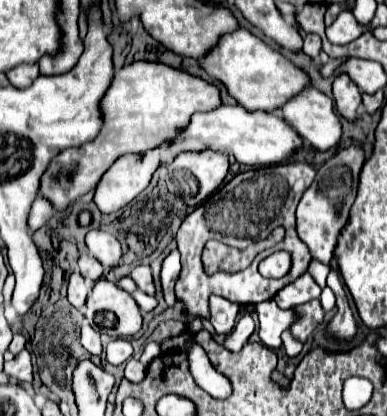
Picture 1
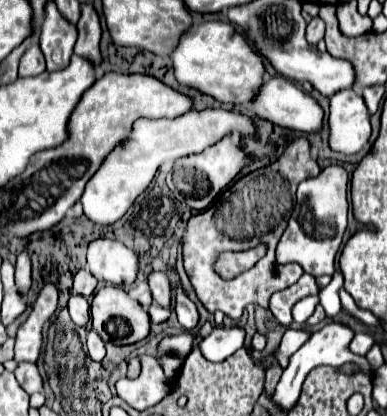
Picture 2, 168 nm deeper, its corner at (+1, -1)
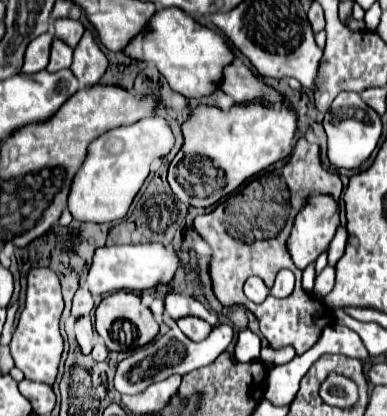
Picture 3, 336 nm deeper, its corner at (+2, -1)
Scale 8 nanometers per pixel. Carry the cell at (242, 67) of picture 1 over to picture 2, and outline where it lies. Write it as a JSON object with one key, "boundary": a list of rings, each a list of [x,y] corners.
{"boundary":[[[229,22],[191,24],[191,28],[179,36],[177,48],[171,52],[171,62],[181,86],[195,88],[201,94],[231,104],[249,104],[255,90],[261,86],[265,72],[261,56]]]}

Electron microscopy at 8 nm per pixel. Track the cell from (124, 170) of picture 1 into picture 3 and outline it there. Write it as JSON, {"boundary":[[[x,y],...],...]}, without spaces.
{"boundary":[[[162,116],[142,120],[122,128],[114,128],[94,140],[88,156],[78,170],[68,196],[68,208],[80,222],[114,222],[126,216],[134,196],[148,178],[152,158],[162,158],[174,148],[174,132]]]}

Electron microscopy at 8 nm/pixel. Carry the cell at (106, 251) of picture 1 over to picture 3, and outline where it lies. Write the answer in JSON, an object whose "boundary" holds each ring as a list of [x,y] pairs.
{"boundary":[[[128,244],[128,246],[102,246],[96,250],[90,272],[88,290],[94,296],[104,296],[114,290],[144,290],[156,284],[168,284],[176,272],[178,256],[162,244]]]}

